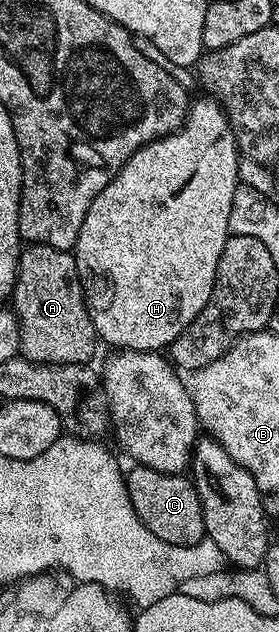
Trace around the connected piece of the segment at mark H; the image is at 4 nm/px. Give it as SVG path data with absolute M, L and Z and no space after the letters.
M203 95L191 102L188 106L188 116L184 124L175 133L167 133L166 136L143 145L137 153L132 153L128 162L121 167L110 179L106 188L90 203L90 211L86 211L86 219L82 219L82 231L78 231L74 256L80 285L84 289L84 301L88 304L88 314L96 328L97 338L108 345L113 345L113 350L133 349L143 353L155 353L167 350L182 335L182 331L192 322L206 307L210 295L214 291L216 272L218 271L218 259L222 259L222 251L226 247L230 236L230 207L234 207L234 191L241 184L240 161L242 154L236 146L236 136L232 130L232 124L224 114L224 108L219 101L211 96Z

